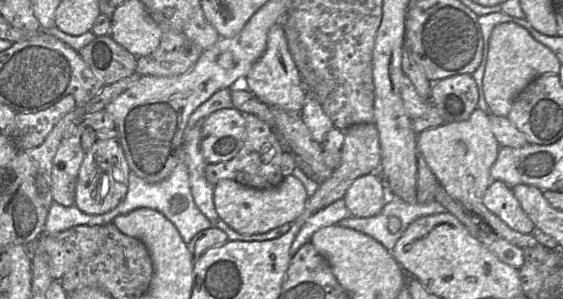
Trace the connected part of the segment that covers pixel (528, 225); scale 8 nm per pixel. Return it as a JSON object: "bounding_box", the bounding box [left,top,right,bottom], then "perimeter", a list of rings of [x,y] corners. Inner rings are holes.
{"bounding_box":[482,180,536,235],"perimeter":[[[492,180],[482,198],[482,203],[511,229],[532,235],[536,231],[534,223],[522,209],[512,189],[504,182]]]}

